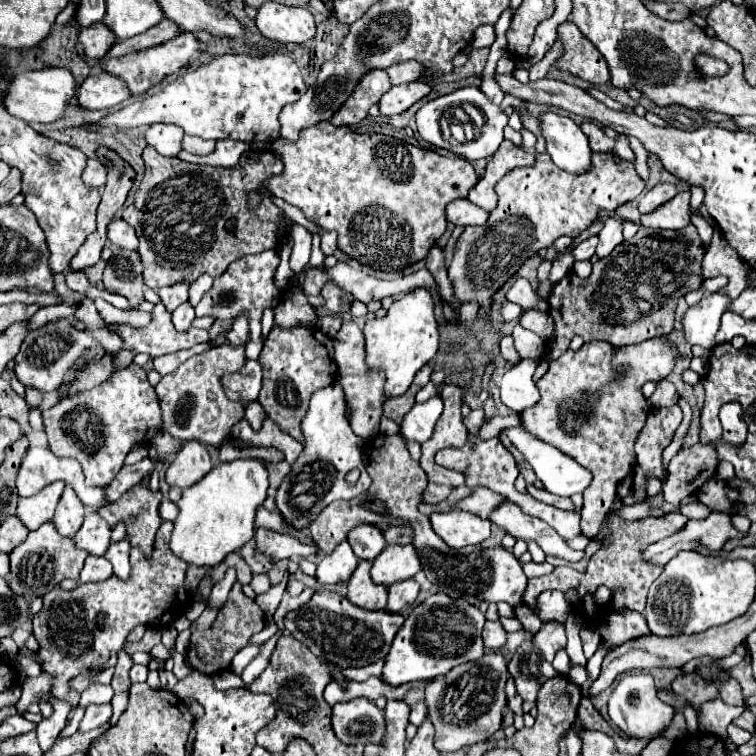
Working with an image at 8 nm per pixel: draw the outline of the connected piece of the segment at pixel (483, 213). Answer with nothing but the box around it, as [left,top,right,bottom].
[447,198,489,226]

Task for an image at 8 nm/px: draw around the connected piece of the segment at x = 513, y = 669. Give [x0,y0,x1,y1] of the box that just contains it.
[509,642,557,702]

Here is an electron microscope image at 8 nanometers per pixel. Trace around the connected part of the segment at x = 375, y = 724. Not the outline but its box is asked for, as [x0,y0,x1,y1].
[333,698,385,746]

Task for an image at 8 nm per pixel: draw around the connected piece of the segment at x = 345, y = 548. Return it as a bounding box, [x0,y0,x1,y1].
[315,542,359,584]

